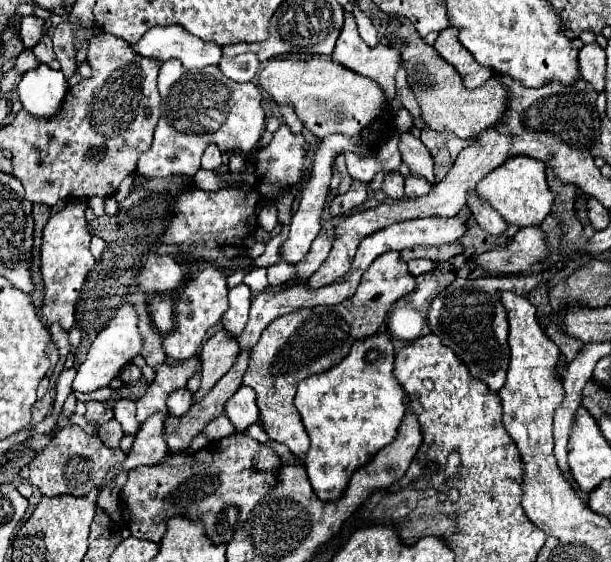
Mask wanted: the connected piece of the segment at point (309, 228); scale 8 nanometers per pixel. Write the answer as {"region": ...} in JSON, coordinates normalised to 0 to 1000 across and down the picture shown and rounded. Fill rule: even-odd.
{"region":[[[542,238],[535,242],[532,249],[525,249],[522,256],[522,267],[516,274],[516,285],[509,292],[509,310],[506,310],[506,320],[502,320],[502,331],[496,335],[493,342],[493,356],[489,356],[489,374],[480,381],[480,391],[476,391],[476,409],[473,409],[473,420],[470,427],[460,434],[460,452],[457,459],[473,466],[473,470],[486,470],[509,441],[512,427],[519,423],[522,409],[525,409],[525,377],[532,370],[532,349],[535,349],[535,338],[538,338],[538,320],[542,320],[542,295],[545,295],[545,285],[568,267],[568,253],[558,238]],[[558,253],[558,256],[555,256]],[[555,260],[565,260],[555,267]]]}

